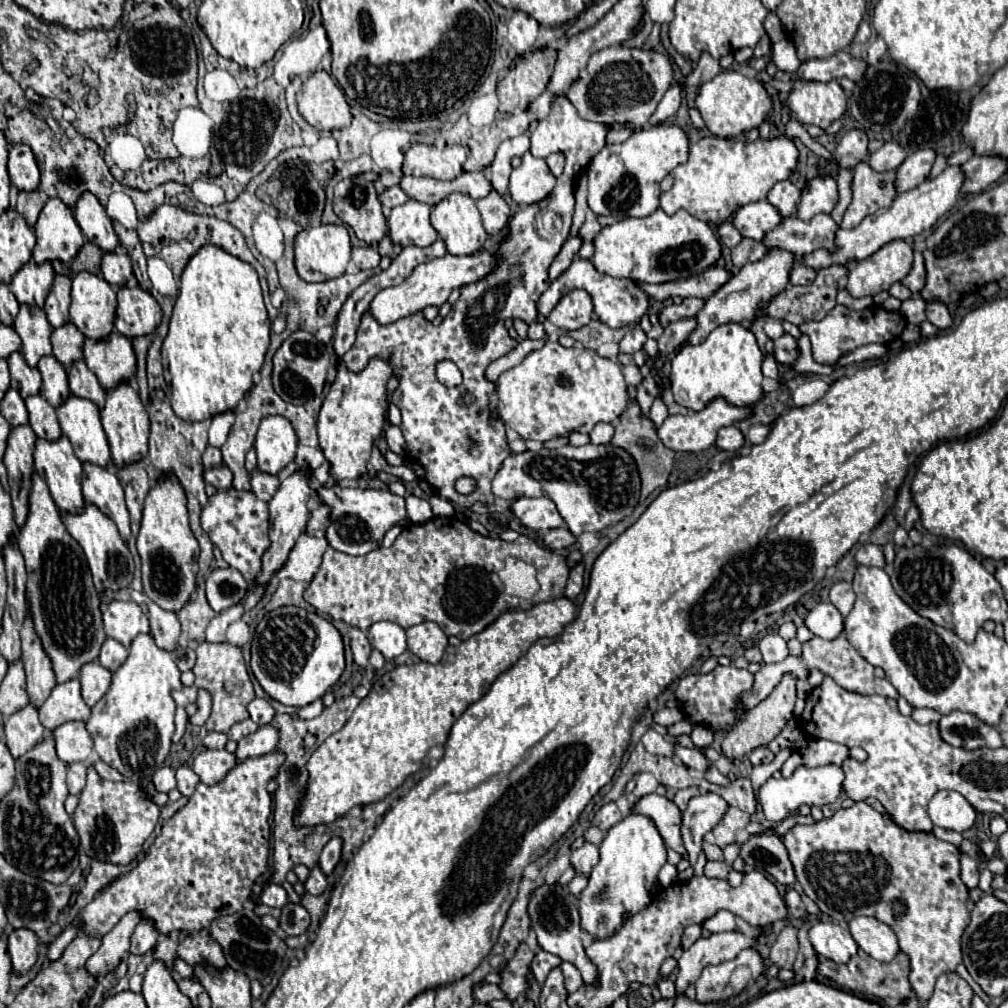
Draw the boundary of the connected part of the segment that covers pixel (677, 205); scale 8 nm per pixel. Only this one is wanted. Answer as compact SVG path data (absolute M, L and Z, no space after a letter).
M717 136L701 138L697 144L689 146L689 160L671 172L675 184L669 192L661 194L661 208L667 214L687 210L703 222L719 224L737 208L763 200L775 182L787 180L797 166L797 156L799 152L793 140L785 136L773 140L759 138L751 144Z

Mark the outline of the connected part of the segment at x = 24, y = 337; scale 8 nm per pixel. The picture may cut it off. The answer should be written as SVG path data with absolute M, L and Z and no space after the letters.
M21 304L13 326L15 326L15 330L17 330L17 334L21 336L21 342L23 342L23 348L21 348L23 358L27 360L27 364L31 368L35 368L41 356L51 354L49 336L51 336L53 328L47 322L45 312L37 306Z

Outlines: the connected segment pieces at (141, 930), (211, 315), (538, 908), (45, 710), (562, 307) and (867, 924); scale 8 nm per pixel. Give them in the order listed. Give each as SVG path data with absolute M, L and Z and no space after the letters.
M143 920L135 926L133 934L131 934L131 948L129 952L131 954L147 954L157 942L157 932L155 928L151 926L149 920Z
M219 246L199 248L199 252L187 262L181 274L169 332L161 346L167 372L171 376L169 390L173 412L183 420L197 422L225 410L235 410L239 400L243 400L245 392L249 392L249 388L253 386L253 374L259 372L263 366L263 358L269 348L269 334L271 320L263 304L263 294L255 268L227 254Z
M559 882L557 884L541 884L533 890L531 900L529 900L529 918L531 918L531 928L537 934L539 946L545 952L551 952L555 956L559 956L561 960L567 960L571 964L575 964L579 968L579 972L583 974L583 980L587 984L595 984L597 980L597 968L589 962L589 958L585 956L585 950L581 946L581 928L579 928L579 912L577 912L577 898L563 888Z
M79 678L57 684L39 708L39 720L47 730L53 730L69 720L87 720L89 714L91 710L81 698Z
M573 290L565 294L549 314L549 320L563 330L579 330L591 322L593 304L585 290Z
M871 916L853 918L849 922L849 930L859 948L865 950L875 960L889 962L899 952L899 942L895 932L877 918Z

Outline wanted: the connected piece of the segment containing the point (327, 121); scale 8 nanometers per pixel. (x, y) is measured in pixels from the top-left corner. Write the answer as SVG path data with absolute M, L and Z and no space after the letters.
M317 70L303 82L297 102L299 114L317 130L341 130L351 124L351 106L325 70Z

